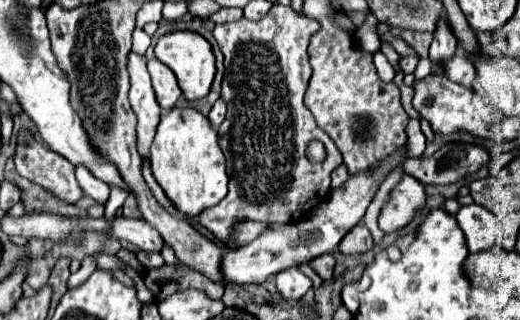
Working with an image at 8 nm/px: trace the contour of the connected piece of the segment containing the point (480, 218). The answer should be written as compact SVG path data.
M477 203L465 205L455 215L455 219L467 237L471 253L491 249L493 245L499 245L503 241L503 229L497 217L493 217L493 213L489 213L485 207Z

